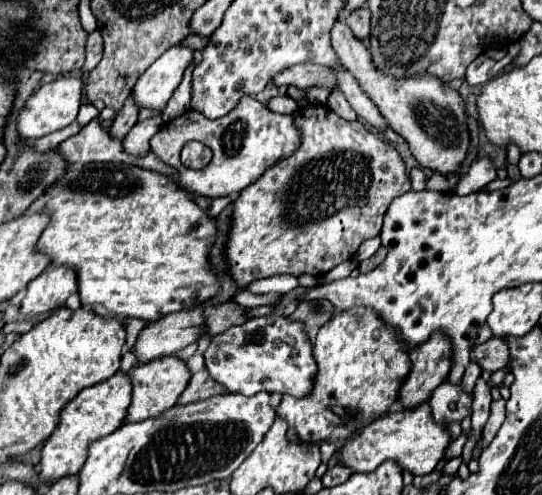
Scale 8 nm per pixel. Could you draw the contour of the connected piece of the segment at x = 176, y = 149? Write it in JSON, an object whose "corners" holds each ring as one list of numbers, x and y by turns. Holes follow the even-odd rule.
{"corners":[[243,97,231,113,213,121,205,119,201,113,191,109,181,117,165,123,151,139,151,149,157,153,157,157,179,171,181,189,189,191,191,195,203,195,209,199,237,195,247,185,255,183,269,167,293,155,299,149,299,145,301,131,295,125,293,115,273,113,251,97],[191,139,205,139,205,145,213,151,211,165,207,165,201,171,187,169,179,159,183,145]]}

